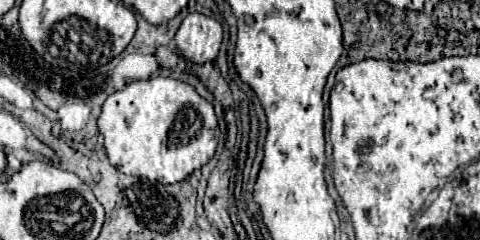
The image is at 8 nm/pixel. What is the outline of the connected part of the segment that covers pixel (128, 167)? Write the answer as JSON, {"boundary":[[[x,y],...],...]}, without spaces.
{"boundary":[[[153,76],[149,80],[133,80],[133,82],[127,82],[123,90],[113,92],[101,108],[97,126],[105,138],[105,150],[107,150],[109,162],[119,172],[147,178],[149,182],[159,182],[163,186],[183,182],[195,170],[205,166],[215,154],[217,132],[219,132],[213,104],[201,98],[191,84],[165,78],[165,76]]]}

